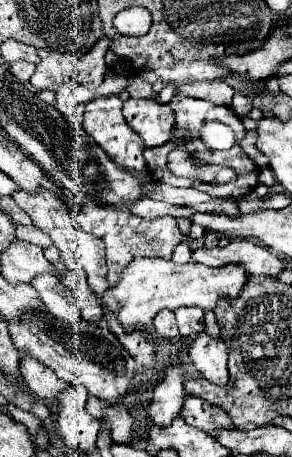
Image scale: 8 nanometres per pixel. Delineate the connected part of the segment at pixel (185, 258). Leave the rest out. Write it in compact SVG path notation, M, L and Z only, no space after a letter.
M178 243L176 249L174 249L174 255L172 255L172 261L174 263L188 263L190 261L190 255L192 255L192 249L188 243Z

